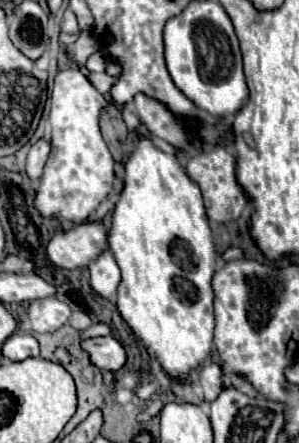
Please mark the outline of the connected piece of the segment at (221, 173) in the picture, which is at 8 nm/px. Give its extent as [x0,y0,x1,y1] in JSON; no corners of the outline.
[186,147,248,223]

